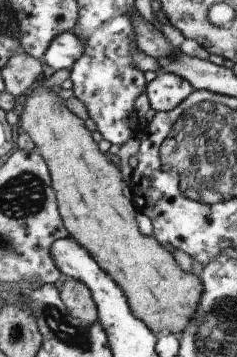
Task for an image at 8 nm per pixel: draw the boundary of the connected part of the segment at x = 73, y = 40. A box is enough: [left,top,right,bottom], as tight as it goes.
[41,32,83,69]

